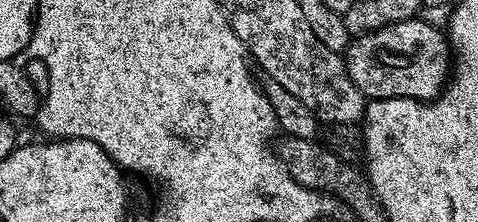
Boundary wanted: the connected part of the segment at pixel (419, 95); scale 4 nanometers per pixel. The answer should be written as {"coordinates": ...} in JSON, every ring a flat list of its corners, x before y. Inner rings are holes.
{"coordinates":[[420,20,392,23,380,31,353,38,344,54,352,83,366,99,407,97,417,101,433,101,443,89,452,72,452,54,447,34]]}

